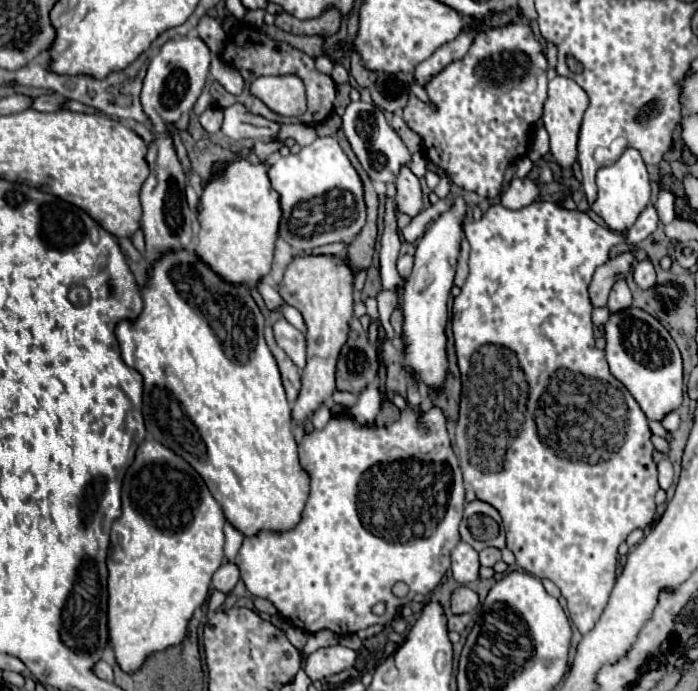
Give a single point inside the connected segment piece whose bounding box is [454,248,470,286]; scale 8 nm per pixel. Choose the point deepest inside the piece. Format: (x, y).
(462, 271)

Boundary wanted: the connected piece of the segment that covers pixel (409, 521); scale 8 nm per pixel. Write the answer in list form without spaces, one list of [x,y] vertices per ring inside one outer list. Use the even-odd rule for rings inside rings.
[[[432,406],[428,410],[420,410],[420,408],[406,408],[400,416],[398,422],[394,422],[392,426],[386,428],[378,428],[378,426],[360,426],[356,420],[352,420],[350,416],[334,416],[330,418],[330,422],[326,424],[324,430],[314,430],[312,434],[304,436],[304,440],[298,446],[298,456],[300,456],[300,466],[302,470],[308,472],[310,476],[310,494],[306,500],[306,508],[302,512],[302,520],[298,522],[296,528],[286,530],[286,532],[270,532],[270,530],[262,530],[256,532],[254,536],[244,536],[242,548],[234,560],[234,564],[240,570],[240,578],[246,582],[248,590],[258,596],[258,598],[266,598],[270,600],[278,612],[290,620],[292,626],[302,628],[306,632],[318,632],[318,630],[332,630],[338,636],[342,634],[354,634],[362,628],[368,628],[372,624],[386,624],[390,622],[406,602],[410,602],[414,598],[414,594],[430,594],[442,580],[442,576],[446,574],[446,570],[450,568],[450,550],[460,542],[460,534],[458,534],[458,526],[462,520],[462,510],[464,510],[464,482],[462,482],[462,472],[458,466],[458,458],[450,446],[450,438],[446,432],[446,416],[442,412],[442,408]],[[396,582],[406,582],[410,592],[404,598],[396,598],[392,594],[392,586]],[[376,602],[386,602],[386,612],[382,616],[372,614],[372,606]]]

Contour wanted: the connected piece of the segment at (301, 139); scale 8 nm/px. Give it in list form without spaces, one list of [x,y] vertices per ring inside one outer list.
[[[290,122],[290,124],[280,124],[280,130],[278,130],[278,136],[276,138],[270,138],[270,140],[288,140],[288,138],[294,138],[300,146],[308,146],[316,140],[316,130],[312,126],[306,126],[302,122]]]

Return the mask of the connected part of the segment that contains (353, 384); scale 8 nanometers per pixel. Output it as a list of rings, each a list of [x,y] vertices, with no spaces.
[[[358,318],[350,322],[350,336],[338,358],[336,388],[360,394],[370,382],[376,380],[380,368],[378,350],[368,342],[366,330]]]

